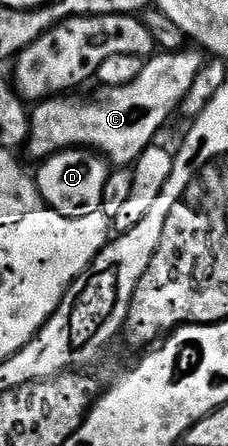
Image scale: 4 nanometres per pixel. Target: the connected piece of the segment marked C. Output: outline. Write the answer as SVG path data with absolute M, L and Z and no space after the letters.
M197 48L157 52L131 84L98 89L94 98L50 96L32 107L27 151L36 160L44 160L61 150L84 148L104 156L114 167L132 167L145 149L158 141L157 133L169 117L180 111L202 65L203 54Z

